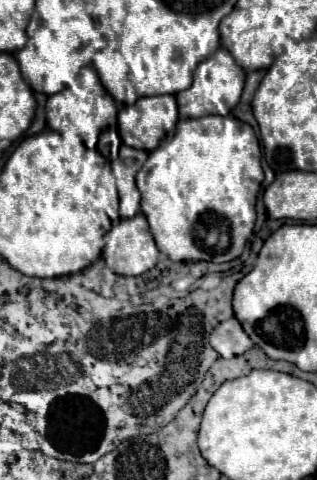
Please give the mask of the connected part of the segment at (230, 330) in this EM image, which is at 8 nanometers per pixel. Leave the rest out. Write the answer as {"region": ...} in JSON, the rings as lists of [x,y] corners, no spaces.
{"region":[[[230,318],[230,320],[220,322],[214,328],[214,332],[210,334],[210,346],[222,358],[234,358],[234,356],[244,354],[246,350],[254,348],[254,342],[242,330],[242,324],[236,318]]]}

